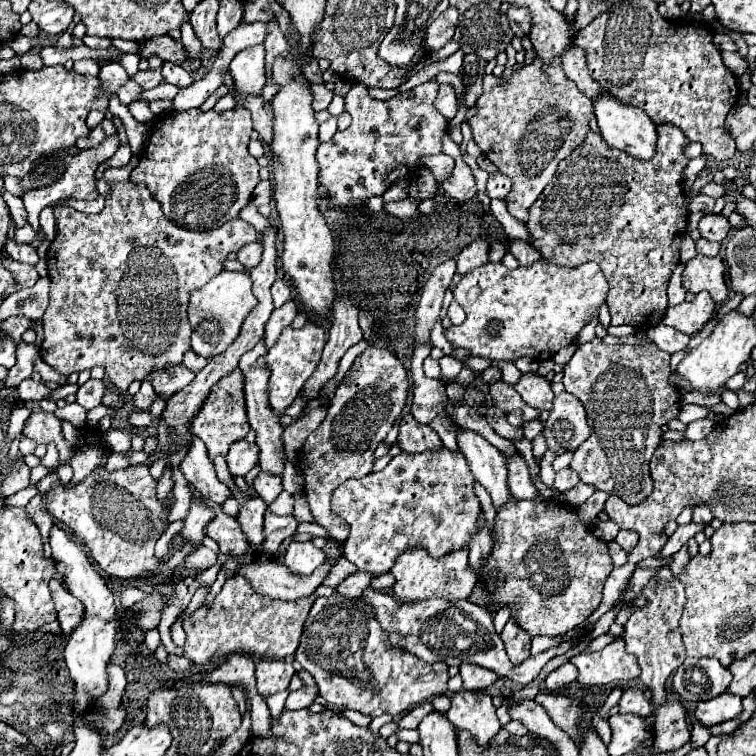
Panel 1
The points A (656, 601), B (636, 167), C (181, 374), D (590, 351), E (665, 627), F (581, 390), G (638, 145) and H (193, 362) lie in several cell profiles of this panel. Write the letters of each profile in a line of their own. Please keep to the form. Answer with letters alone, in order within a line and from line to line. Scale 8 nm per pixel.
A E
B
C
D F
G
H

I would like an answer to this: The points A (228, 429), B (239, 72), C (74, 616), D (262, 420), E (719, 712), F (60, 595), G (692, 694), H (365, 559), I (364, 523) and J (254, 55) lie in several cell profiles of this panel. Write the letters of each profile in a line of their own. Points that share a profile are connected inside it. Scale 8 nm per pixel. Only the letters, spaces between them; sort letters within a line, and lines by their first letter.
A
B J
C F
D
E
G
H I

